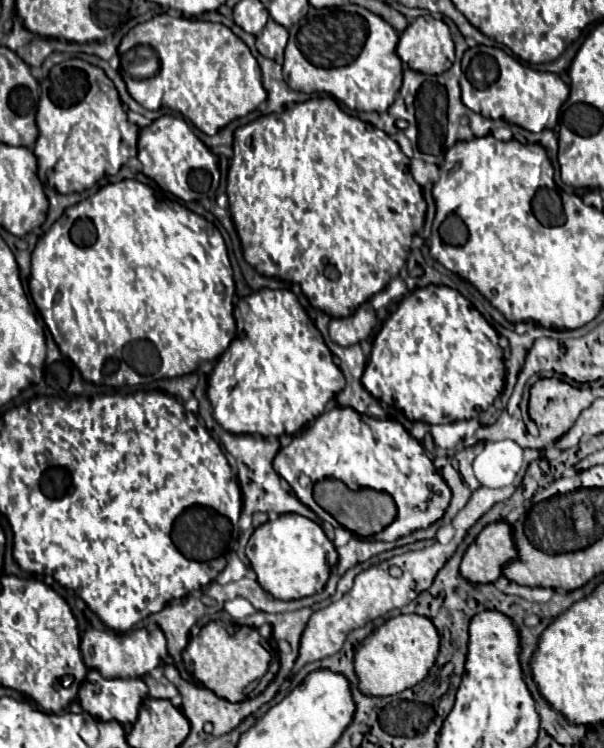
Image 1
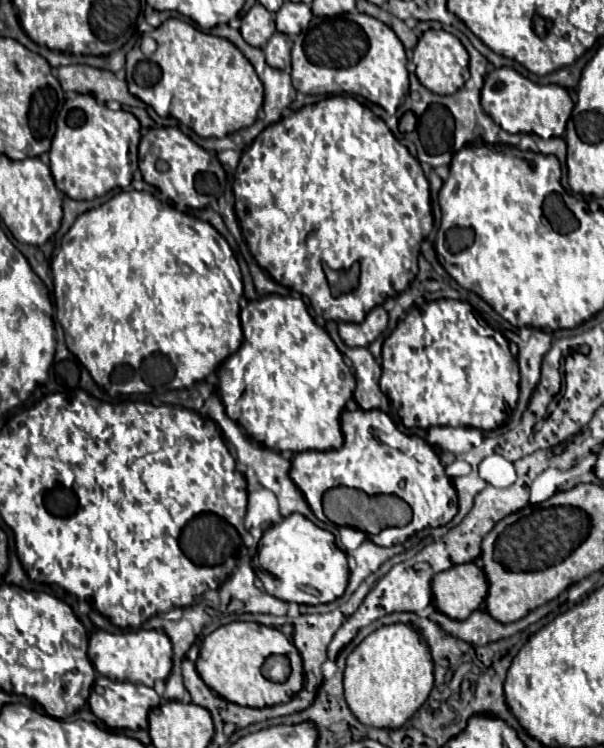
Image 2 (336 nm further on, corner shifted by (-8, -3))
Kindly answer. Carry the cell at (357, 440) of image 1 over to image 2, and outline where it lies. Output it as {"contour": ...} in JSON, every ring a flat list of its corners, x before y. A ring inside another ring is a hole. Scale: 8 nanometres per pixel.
{"contour":[[358,408,355,411,344,410,341,414,341,431,343,433,343,447,331,451,303,451,291,459,291,479,303,491,309,507,313,509,315,517,321,519,321,495,331,487,357,487,367,495,387,493,397,495,412,507,413,517,409,524,401,528,387,528,376,535,369,535,369,539,381,547,401,545,407,537,415,531,425,527,439,527,449,523,457,513,457,491,451,479,445,475,445,468,441,465,439,456,432,447,421,437,407,437,401,433,392,419,378,409,365,411]]}

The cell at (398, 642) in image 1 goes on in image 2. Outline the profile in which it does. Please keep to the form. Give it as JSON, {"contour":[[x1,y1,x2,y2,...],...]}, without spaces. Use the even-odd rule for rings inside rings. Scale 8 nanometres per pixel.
{"contour":[[385,625,365,637,347,657,345,699,351,713,367,727,403,727,427,701,433,687,433,663,429,647,411,625]]}

